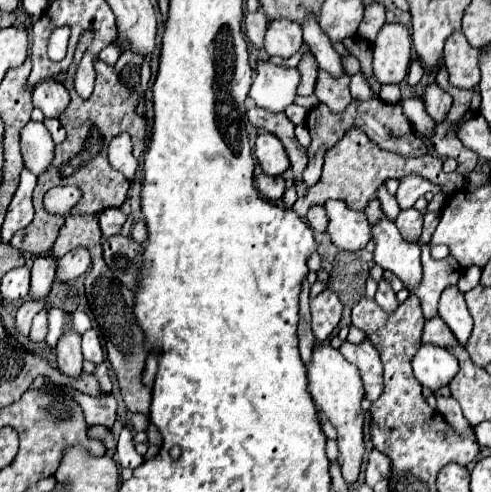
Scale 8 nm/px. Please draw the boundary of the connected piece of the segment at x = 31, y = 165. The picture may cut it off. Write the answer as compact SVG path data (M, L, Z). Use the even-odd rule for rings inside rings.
M28 121L28 125L24 125L20 133L20 151L24 157L24 165L34 175L40 175L44 173L44 169L48 169L54 155L54 143L44 123Z

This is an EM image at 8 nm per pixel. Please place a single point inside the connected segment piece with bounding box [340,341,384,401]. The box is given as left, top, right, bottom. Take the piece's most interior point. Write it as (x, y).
(364, 356)

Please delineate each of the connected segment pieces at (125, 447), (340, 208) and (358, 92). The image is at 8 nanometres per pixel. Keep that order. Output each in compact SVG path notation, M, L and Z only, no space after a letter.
M124 427L118 437L118 463L120 463L120 467L136 469L138 465L142 465L142 461L144 461L144 457L136 453L134 443L132 443L132 429Z
M326 201L328 215L328 235L338 249L358 251L370 241L370 223L364 213L348 209L344 201Z
M361 72L351 77L349 87L352 98L366 101L373 96L373 92Z

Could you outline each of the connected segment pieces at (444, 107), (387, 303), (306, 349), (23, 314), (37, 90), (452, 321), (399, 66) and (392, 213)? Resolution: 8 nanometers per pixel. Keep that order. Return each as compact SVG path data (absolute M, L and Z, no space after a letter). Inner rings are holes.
M430 83L424 89L424 107L426 113L434 119L434 121L442 121L444 115L450 111L452 107L452 97L450 93L446 93L438 83Z
M382 279L382 281L378 283L378 291L376 291L376 303L378 303L382 309L386 309L386 311L392 311L392 309L396 309L396 307L398 307L396 293L394 293L394 289L392 289L390 281Z
M304 279L302 285L302 293L300 293L300 323L298 323L298 339L300 339L300 355L302 361L308 365L312 359L312 345L314 345L314 335L312 335L312 327L310 327L310 283L308 279Z
M26 299L26 301L18 307L18 311L16 311L16 327L18 327L18 333L20 333L20 335L28 335L28 333L30 333L32 317L36 315L34 309L38 309L38 313L40 313L40 311L44 311L46 307L48 307L46 301Z
M46 79L42 85L34 87L34 107L38 107L44 117L58 117L70 103L70 95L66 87L56 79Z
M456 287L444 289L438 313L444 319L444 323L450 327L454 337L460 341L460 345L466 345L472 333L472 317L468 313L464 293L460 293Z
M384 23L374 41L374 77L380 83L400 83L408 75L412 39L402 23Z
M385 184L378 187L376 198L381 202L384 214L391 221L395 221L401 209L396 201L395 196L390 195Z

